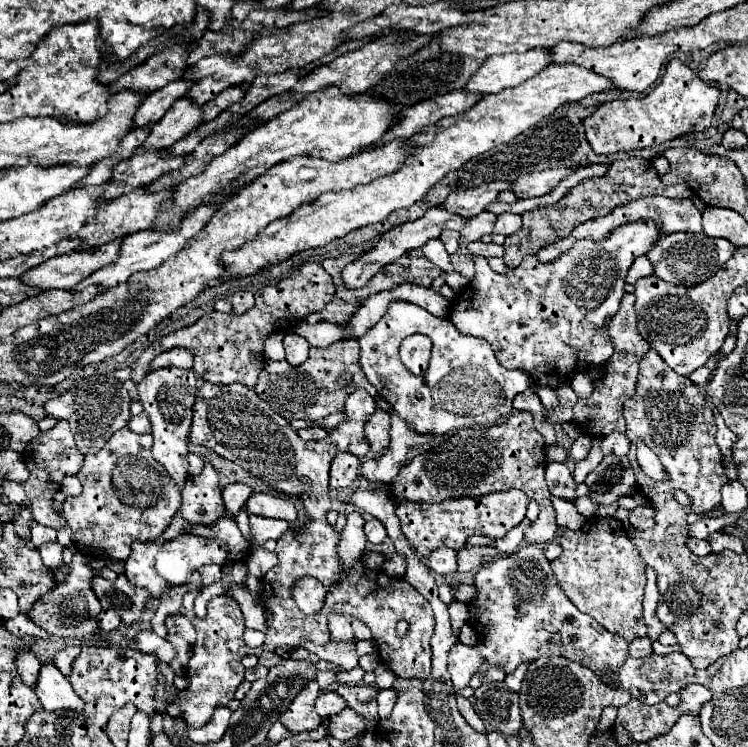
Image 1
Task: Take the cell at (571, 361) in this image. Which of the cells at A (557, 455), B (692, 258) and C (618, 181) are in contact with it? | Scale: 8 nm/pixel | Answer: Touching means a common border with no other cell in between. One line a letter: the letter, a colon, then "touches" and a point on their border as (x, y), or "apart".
A: apart
B: touches (652, 243)
C: touches (521, 261)

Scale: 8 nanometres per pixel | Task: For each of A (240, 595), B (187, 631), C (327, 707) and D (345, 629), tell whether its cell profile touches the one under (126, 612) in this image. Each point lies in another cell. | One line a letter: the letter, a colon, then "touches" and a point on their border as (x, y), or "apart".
A: apart
B: apart
C: apart
D: apart

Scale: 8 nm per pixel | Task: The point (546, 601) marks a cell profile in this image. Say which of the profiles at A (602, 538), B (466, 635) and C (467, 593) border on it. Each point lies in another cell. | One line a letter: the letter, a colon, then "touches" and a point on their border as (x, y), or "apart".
A: touches (582, 611)
B: touches (477, 636)
C: touches (476, 596)

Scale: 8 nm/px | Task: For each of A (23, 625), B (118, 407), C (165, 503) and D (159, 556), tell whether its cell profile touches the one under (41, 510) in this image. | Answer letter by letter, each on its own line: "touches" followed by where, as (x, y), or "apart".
A: apart
B: touches (73, 436)
C: touches (64, 517)
D: apart

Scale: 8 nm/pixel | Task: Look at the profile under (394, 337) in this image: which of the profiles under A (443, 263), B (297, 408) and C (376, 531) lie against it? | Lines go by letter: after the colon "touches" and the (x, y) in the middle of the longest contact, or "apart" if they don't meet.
A: apart
B: touches (362, 369)
C: apart

